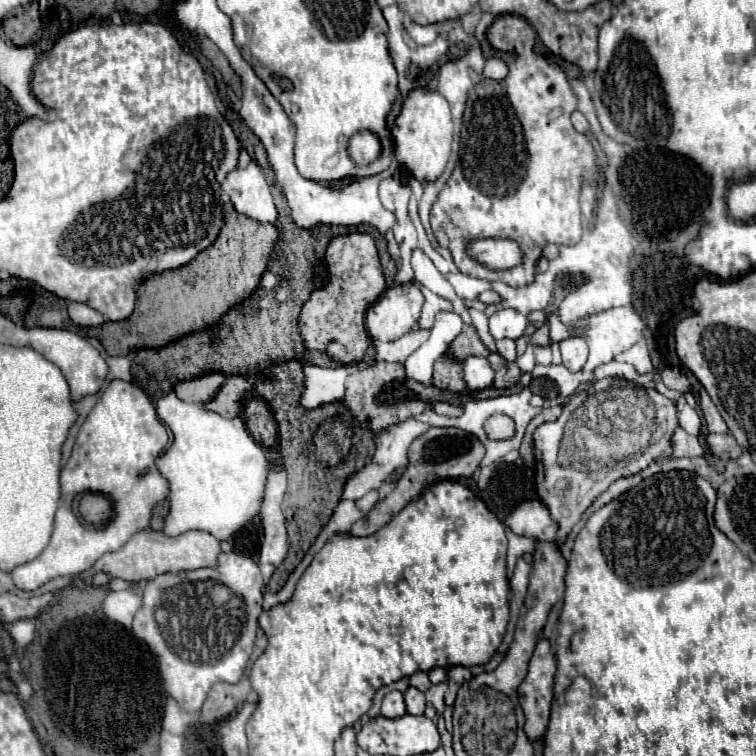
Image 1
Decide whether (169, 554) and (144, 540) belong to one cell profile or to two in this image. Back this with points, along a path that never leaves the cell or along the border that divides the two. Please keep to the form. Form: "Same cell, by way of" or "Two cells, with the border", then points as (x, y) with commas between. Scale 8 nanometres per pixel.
Same cell, by way of (157, 547)

